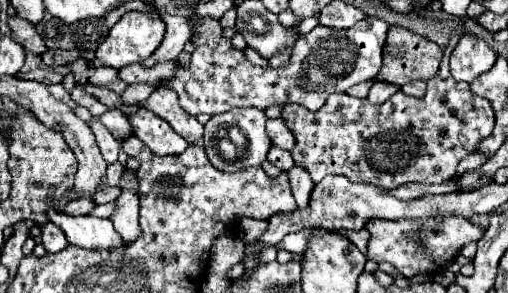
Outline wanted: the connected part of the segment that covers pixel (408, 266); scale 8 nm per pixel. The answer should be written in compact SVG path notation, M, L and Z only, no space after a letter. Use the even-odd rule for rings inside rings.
M461 215L431 217L431 219L369 219L365 229L371 233L369 239L369 259L379 263L391 263L401 275L415 277L419 273L437 273L447 263L451 263L453 253L457 255L461 247L469 241L479 241L483 231Z

